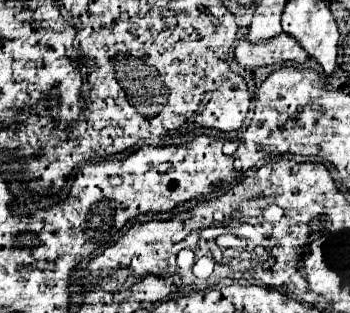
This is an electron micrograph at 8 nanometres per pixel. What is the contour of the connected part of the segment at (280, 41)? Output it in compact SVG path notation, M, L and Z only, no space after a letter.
M282 32L258 44L252 44L250 40L240 40L240 44L236 46L234 58L244 68L256 68L266 64L282 64L282 62L302 64L306 62L308 54L290 34Z

